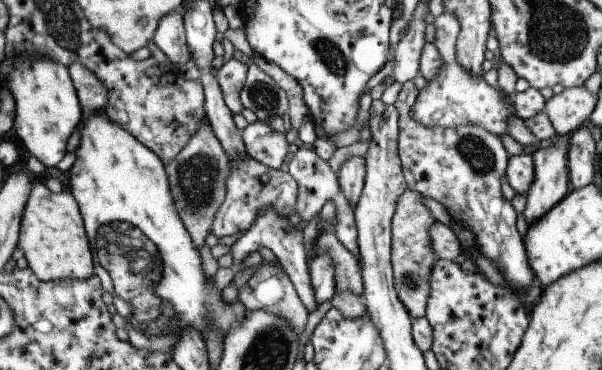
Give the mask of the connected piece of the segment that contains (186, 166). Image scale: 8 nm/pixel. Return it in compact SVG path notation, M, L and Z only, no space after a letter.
M207 119L201 120L196 132L177 152L171 161L164 165L168 188L176 209L177 217L185 226L192 244L201 248L203 239L212 233L212 221L225 195L225 182L229 175L228 157L214 136Z

